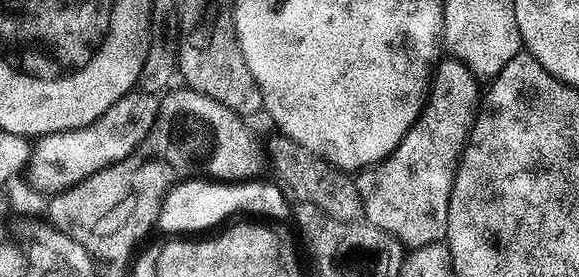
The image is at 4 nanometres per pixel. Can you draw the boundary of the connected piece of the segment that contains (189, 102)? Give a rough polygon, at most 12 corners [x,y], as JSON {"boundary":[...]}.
{"boundary":[[197,90],[124,160],[50,197],[92,257],[134,253],[170,188],[246,182],[265,148]]}

